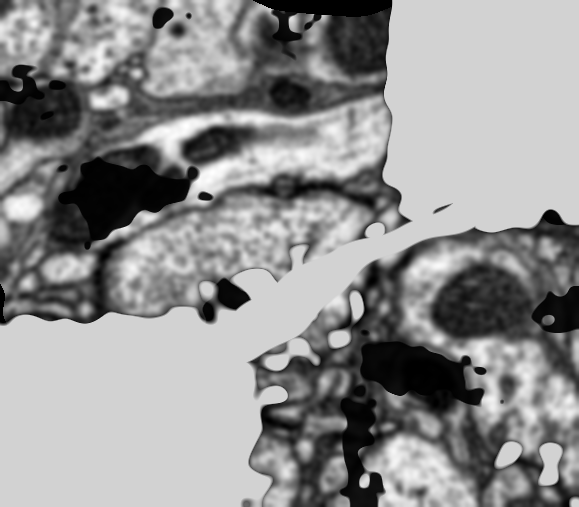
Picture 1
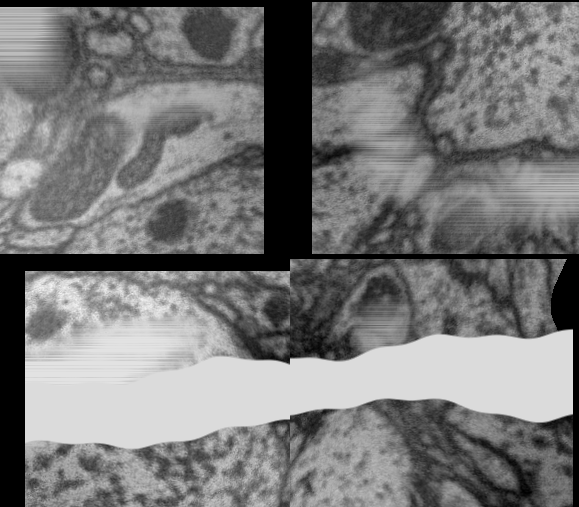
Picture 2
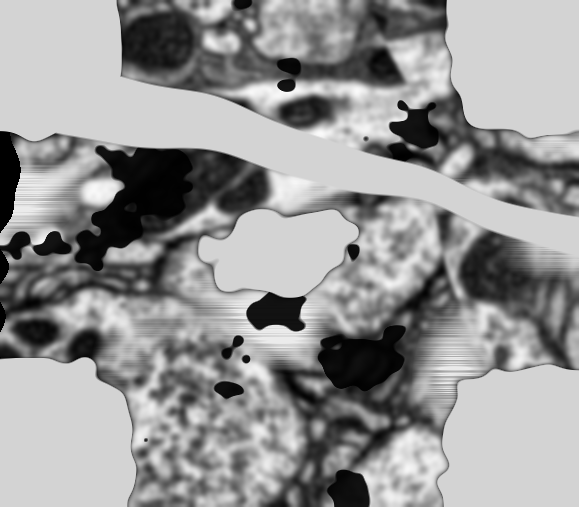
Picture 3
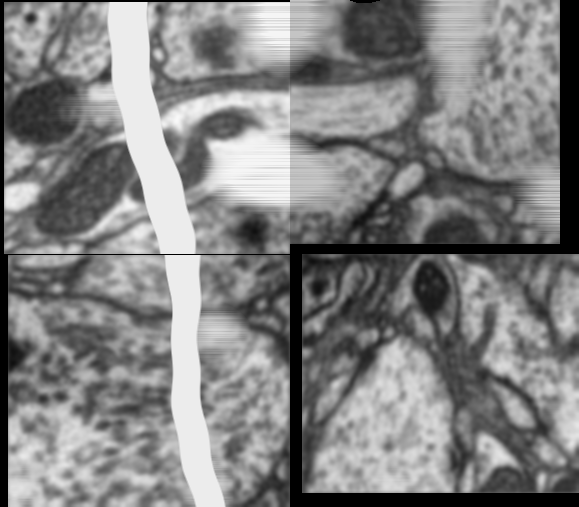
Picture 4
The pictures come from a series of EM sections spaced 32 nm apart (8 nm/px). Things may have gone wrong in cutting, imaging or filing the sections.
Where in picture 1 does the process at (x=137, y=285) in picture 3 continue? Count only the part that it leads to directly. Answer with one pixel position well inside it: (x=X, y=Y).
(x=85, y=309)

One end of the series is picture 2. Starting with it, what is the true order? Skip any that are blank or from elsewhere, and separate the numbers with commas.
2, 4, 3, 1

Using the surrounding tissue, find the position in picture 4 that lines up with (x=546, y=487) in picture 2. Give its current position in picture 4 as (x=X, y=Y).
(x=563, y=425)

